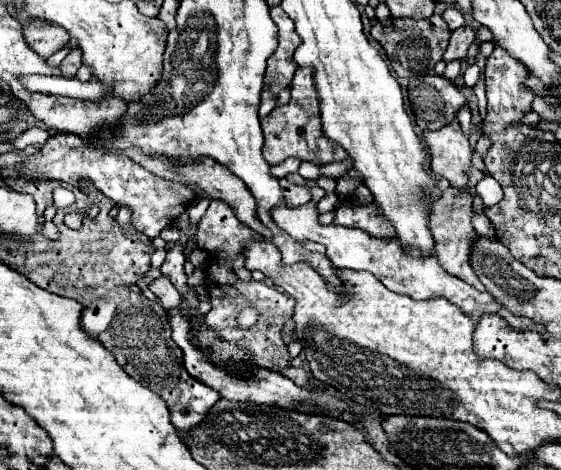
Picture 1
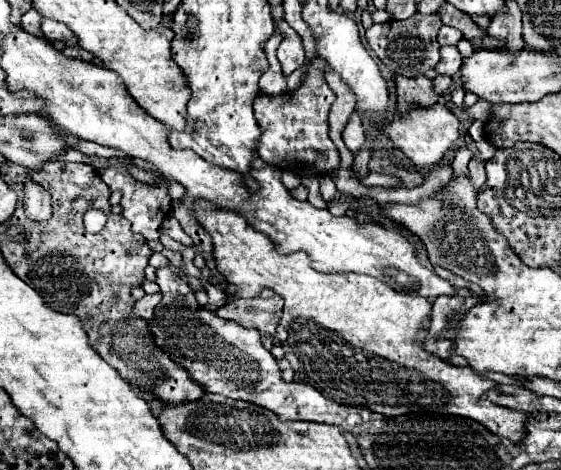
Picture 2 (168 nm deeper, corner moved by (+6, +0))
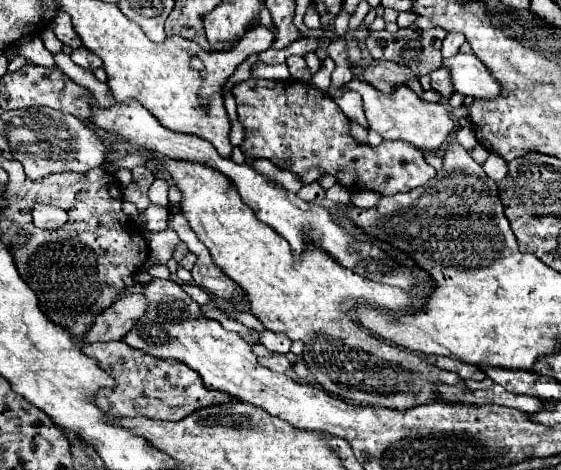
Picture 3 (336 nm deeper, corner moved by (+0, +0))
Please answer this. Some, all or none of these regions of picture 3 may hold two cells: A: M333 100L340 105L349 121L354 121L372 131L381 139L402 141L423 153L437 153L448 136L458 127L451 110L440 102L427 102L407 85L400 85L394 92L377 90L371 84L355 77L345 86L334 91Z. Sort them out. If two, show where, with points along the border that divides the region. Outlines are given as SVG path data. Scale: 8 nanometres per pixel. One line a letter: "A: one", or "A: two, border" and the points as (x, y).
A: two, border (344, 87), (353, 90), (362, 100), (362, 109), (369, 128)

